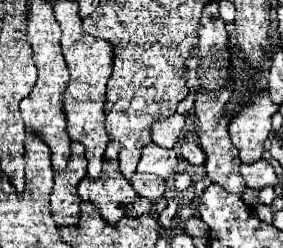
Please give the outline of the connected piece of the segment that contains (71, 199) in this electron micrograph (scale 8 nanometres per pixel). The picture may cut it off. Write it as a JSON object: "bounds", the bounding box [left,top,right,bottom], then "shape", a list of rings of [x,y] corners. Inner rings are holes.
{"bounds":[51,142,87,228],"shape":[[[73,142],[67,170],[63,170],[63,174],[55,174],[55,186],[51,192],[51,212],[59,228],[77,226],[81,204],[77,186],[85,176],[87,176],[87,160],[83,154],[83,146],[79,142]]]}

